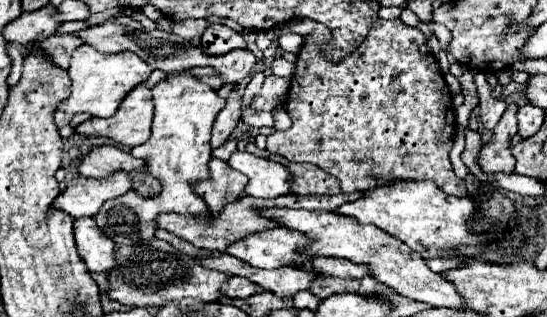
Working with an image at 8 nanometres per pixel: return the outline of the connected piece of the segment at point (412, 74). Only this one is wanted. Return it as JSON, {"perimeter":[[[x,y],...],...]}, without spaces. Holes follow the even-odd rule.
{"perimeter":[[[376,18],[366,42],[354,50],[354,54],[342,58],[342,62],[330,62],[322,54],[322,46],[330,42],[326,26],[314,20],[294,20],[292,32],[304,36],[304,46],[298,52],[296,72],[290,80],[286,112],[292,118],[292,128],[286,132],[274,132],[268,136],[266,150],[288,158],[290,162],[308,162],[340,180],[342,192],[366,192],[374,186],[394,184],[396,180],[418,182],[432,180],[440,190],[452,196],[468,196],[464,180],[452,172],[448,152],[456,130],[456,116],[452,106],[450,88],[440,72],[432,54],[422,54],[418,48],[426,42],[426,36],[402,20]],[[386,64],[396,72],[386,72]]]}

